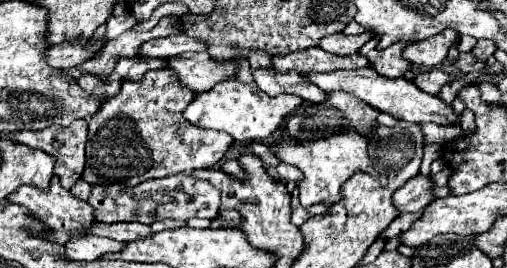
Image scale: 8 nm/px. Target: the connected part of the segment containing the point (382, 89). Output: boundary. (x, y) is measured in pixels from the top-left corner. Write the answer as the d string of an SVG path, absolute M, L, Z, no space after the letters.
M372 67L356 69L356 71L334 71L328 75L306 75L306 77L312 79L312 83L316 83L326 93L342 89L346 93L356 95L358 99L362 99L370 107L392 115L394 119L402 119L402 121L410 121L410 123L438 123L438 125L460 123L460 115L456 115L452 105L446 105L440 97L430 95L426 91L420 91L412 81L408 81L404 77L400 77L400 79L384 77L384 75L376 73Z

